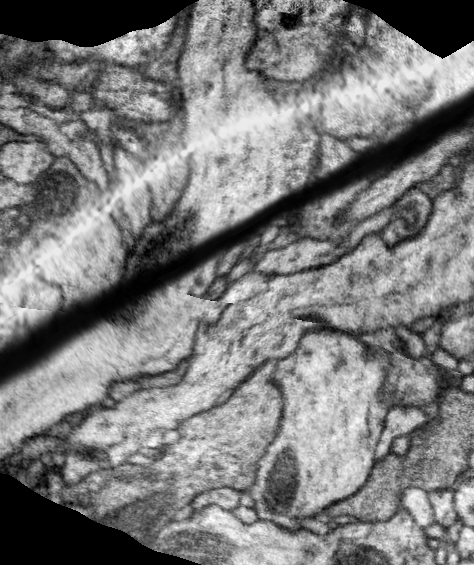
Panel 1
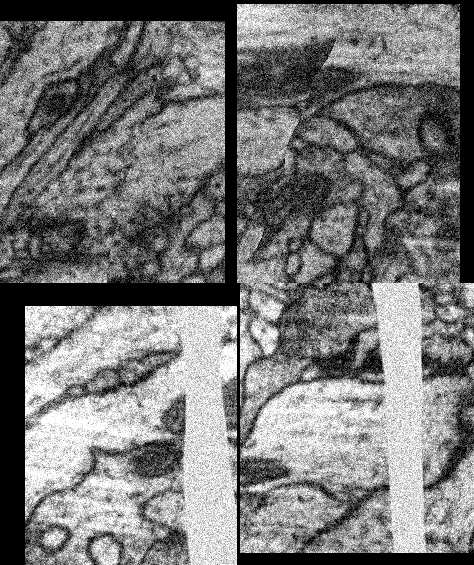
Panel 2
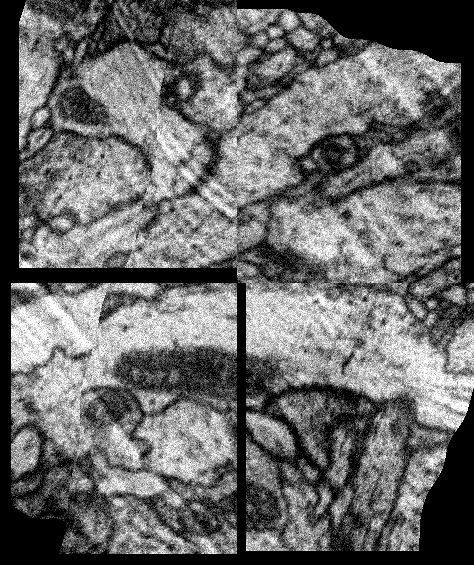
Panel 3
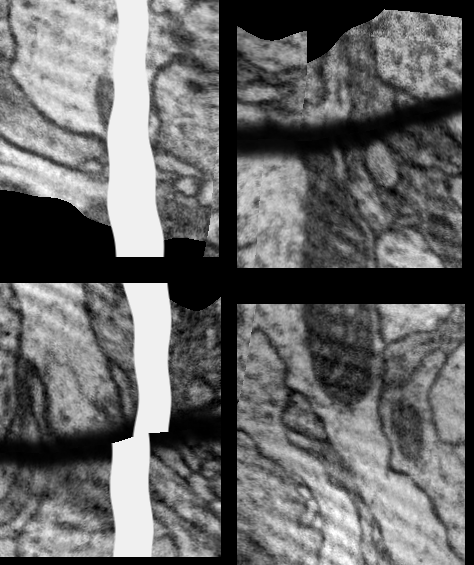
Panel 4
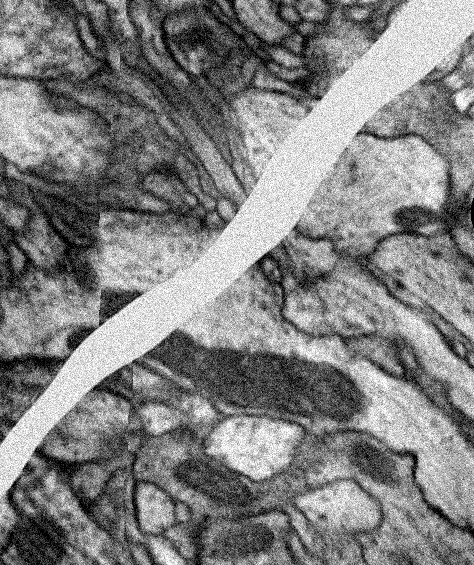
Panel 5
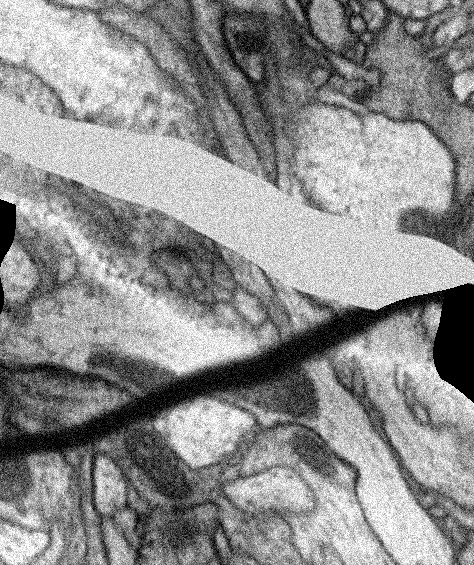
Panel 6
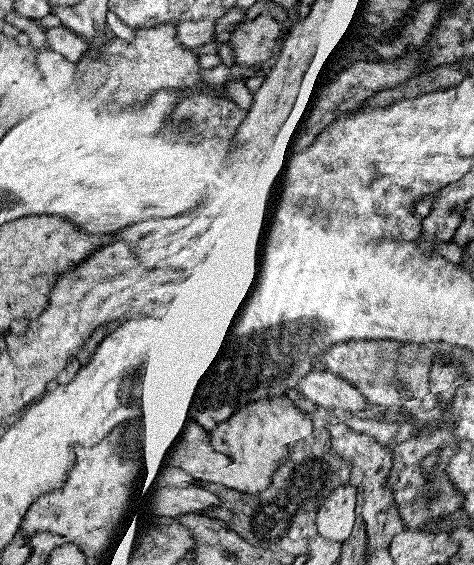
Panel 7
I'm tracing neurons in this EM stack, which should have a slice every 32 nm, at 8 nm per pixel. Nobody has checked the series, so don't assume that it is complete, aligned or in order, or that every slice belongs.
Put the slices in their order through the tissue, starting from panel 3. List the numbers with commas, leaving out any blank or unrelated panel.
3, 1, 7, 2, 6, 5, 4

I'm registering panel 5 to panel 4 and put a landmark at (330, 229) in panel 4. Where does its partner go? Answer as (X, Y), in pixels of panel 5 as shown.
(239, 375)

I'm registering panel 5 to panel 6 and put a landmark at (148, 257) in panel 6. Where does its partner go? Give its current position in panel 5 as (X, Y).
(138, 185)

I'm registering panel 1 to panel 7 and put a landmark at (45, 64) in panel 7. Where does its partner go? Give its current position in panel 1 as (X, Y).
(418, 515)

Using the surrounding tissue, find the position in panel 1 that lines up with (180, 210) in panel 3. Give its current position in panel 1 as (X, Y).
(290, 333)

